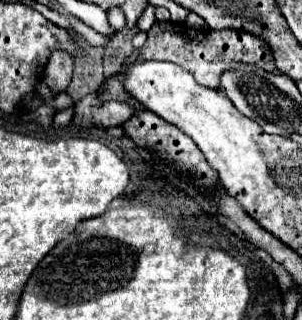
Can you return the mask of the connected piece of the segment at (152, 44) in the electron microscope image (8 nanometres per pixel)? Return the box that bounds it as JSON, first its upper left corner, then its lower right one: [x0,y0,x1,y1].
[139,21,279,89]

